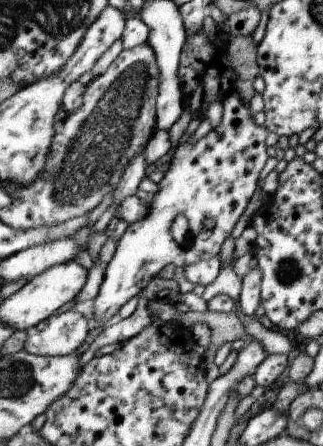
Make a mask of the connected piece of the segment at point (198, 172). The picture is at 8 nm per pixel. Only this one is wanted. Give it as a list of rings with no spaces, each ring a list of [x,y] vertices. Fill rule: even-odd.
[[[235,90],[233,94],[231,94],[227,99],[223,100],[223,112],[224,117],[222,117],[222,123],[218,125],[216,128],[212,128],[209,133],[199,139],[195,143],[191,143],[188,141],[184,141],[184,144],[175,147],[175,153],[173,158],[170,160],[170,167],[164,173],[162,180],[159,182],[160,189],[158,189],[158,193],[155,193],[152,197],[152,202],[150,204],[150,213],[144,217],[144,219],[140,219],[140,221],[136,221],[136,223],[132,223],[120,237],[119,242],[116,245],[116,251],[111,259],[111,261],[107,265],[106,275],[104,281],[102,282],[102,287],[100,287],[100,293],[98,293],[98,297],[96,297],[96,321],[108,321],[108,319],[112,319],[120,309],[122,309],[122,305],[126,305],[134,295],[140,294],[152,279],[154,279],[166,265],[170,265],[173,263],[175,266],[184,267],[186,265],[190,265],[190,263],[198,263],[198,261],[202,261],[202,259],[212,259],[212,257],[216,257],[222,251],[222,246],[224,242],[230,238],[232,235],[232,231],[234,231],[234,227],[238,225],[238,221],[240,221],[240,217],[244,215],[244,211],[246,211],[246,207],[250,205],[250,201],[252,201],[252,197],[254,197],[254,193],[256,193],[256,189],[258,189],[258,181],[260,181],[260,173],[262,173],[262,169],[264,169],[264,165],[266,165],[266,161],[268,161],[268,145],[266,144],[266,137],[271,132],[265,124],[258,126],[254,123],[254,116],[250,115],[249,105],[244,105],[244,101],[242,101],[242,97],[240,97],[240,91]]]

